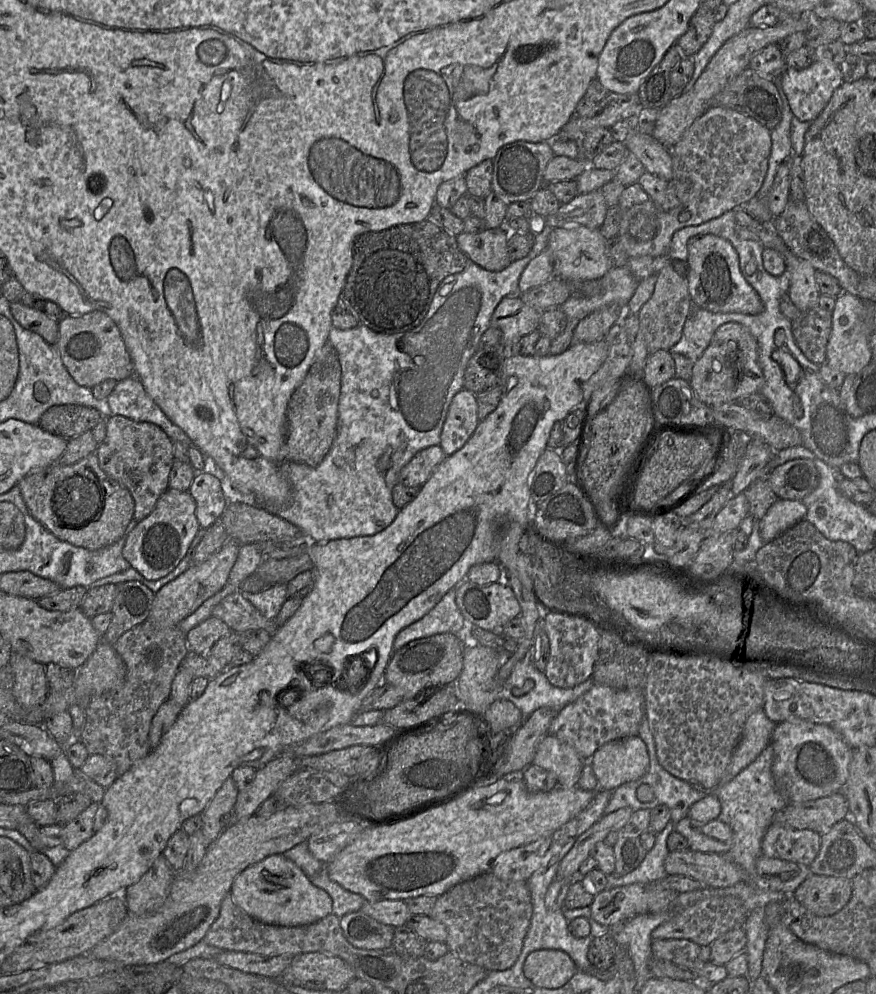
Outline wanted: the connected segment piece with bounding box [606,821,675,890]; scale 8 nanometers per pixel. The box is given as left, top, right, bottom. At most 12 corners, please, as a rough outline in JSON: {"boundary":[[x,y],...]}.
{"boundary":[[670,821],[656,834],[653,848],[635,870],[608,875],[606,889],[647,885],[667,877],[664,862],[670,853]]}

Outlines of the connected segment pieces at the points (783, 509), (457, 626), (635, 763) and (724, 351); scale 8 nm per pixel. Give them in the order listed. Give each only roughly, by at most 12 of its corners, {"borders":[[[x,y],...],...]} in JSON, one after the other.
{"borders":[[[777,499],[759,520],[768,543],[805,518],[802,501]],[[450,589],[422,618],[395,637],[397,651],[411,641],[464,633],[466,621]],[[635,735],[606,743],[585,761],[599,790],[646,773],[646,743]],[[726,323],[695,361],[696,397],[718,407],[759,393],[758,344]]]}

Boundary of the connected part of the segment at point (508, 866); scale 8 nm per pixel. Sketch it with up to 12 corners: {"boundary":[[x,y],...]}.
{"boundary":[[552,837],[503,852],[489,872],[505,882],[527,881]]}

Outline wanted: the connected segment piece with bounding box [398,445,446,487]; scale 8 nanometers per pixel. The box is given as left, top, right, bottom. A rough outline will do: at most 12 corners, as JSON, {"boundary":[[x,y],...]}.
{"boundary":[[439,445],[417,452],[398,483],[421,487],[445,458]]}

